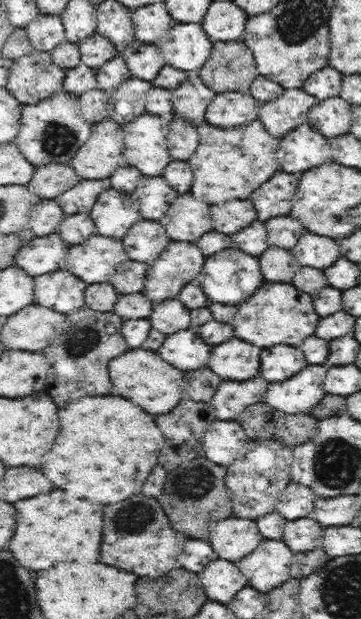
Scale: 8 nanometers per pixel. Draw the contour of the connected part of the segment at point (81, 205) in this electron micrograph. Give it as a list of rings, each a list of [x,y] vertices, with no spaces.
[[[80,179],[73,188],[66,190],[56,200],[65,217],[71,214],[90,213],[97,197],[103,191],[101,180]]]

